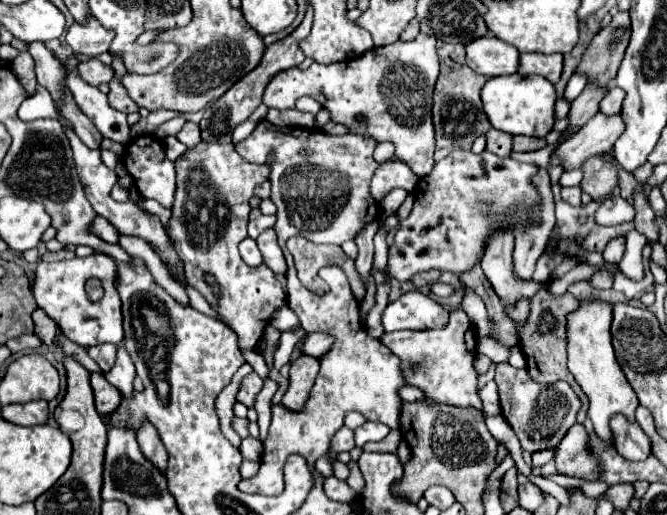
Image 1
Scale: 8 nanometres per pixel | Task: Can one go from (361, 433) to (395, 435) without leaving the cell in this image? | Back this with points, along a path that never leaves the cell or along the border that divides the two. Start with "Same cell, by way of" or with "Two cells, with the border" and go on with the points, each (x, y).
Two cells, with the border (362, 447), (367, 442), (380, 442), (381, 440), (383, 440), (383, 438), (386, 438), (389, 435), (391, 429)

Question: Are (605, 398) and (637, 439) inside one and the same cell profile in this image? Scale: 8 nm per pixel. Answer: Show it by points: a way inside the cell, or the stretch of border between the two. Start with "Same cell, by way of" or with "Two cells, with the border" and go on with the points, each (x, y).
Two cells, with the border (614, 446), (614, 432), (610, 425), (611, 418), (616, 415), (623, 415), (624, 419), (628, 420), (628, 423), (636, 423)

